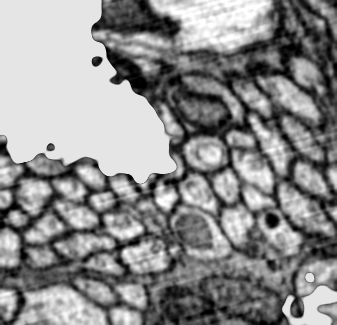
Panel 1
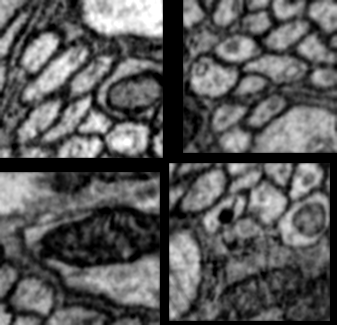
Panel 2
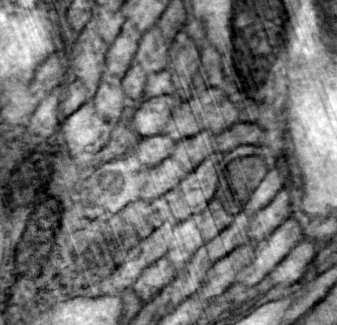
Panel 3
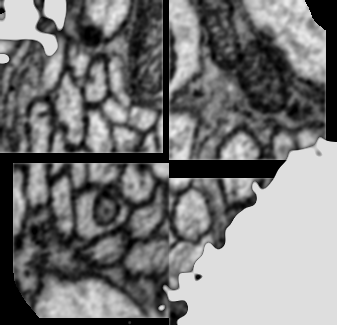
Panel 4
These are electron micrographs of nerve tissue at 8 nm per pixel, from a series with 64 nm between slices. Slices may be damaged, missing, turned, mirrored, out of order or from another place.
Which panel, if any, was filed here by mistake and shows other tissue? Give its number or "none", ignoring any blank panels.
none

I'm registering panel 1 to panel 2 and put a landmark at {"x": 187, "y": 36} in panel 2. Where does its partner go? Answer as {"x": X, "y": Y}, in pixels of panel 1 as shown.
{"x": 163, "y": 208}

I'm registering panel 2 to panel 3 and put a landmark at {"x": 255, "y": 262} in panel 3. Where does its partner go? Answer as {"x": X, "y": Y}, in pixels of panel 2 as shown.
{"x": 58, "y": 77}

